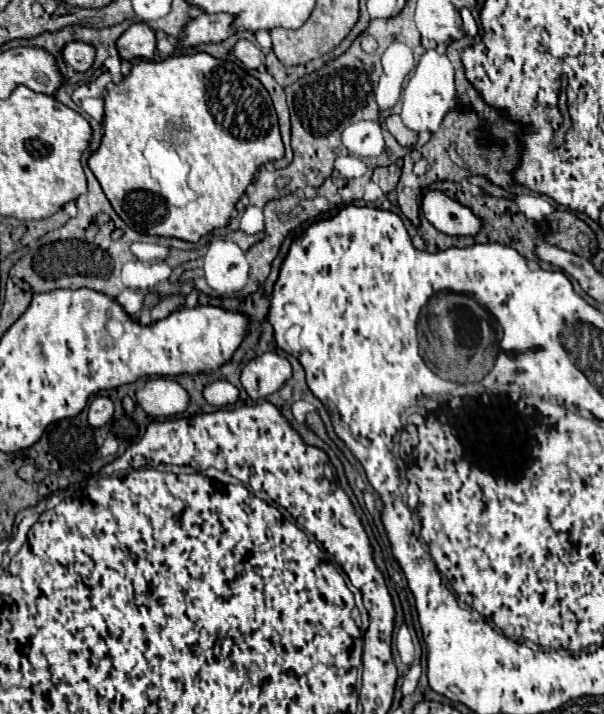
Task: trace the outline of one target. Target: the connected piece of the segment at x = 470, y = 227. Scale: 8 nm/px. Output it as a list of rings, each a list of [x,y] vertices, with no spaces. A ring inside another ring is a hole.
[[[428,191],[422,201],[426,219],[446,235],[476,235],[482,221],[458,201],[448,199],[442,191]]]

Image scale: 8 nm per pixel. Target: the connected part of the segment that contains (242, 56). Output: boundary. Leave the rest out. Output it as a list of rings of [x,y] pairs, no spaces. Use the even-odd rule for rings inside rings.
[[[240,39],[236,43],[234,53],[246,65],[246,69],[258,69],[260,65],[264,65],[264,53],[254,43],[250,43],[248,39]]]

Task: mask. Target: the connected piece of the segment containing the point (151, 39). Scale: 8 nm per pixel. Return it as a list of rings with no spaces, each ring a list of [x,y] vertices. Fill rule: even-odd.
[[[134,23],[118,39],[118,53],[122,59],[152,59],[156,53],[156,35],[146,23]]]

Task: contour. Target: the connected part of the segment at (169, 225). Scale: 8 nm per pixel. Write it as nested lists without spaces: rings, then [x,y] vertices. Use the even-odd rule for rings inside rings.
[[[208,53],[174,55],[174,57],[168,57],[168,59],[160,61],[160,63],[156,63],[156,61],[138,61],[132,67],[130,75],[124,77],[118,85],[114,85],[108,91],[108,95],[104,97],[104,103],[106,103],[104,137],[102,137],[100,149],[88,159],[88,167],[92,169],[96,179],[100,181],[108,201],[112,203],[114,211],[122,217],[122,221],[128,227],[132,227],[134,231],[144,233],[144,235],[176,237],[176,239],[184,239],[184,241],[190,241],[190,243],[198,243],[202,235],[210,233],[212,229],[226,227],[230,223],[230,215],[234,211],[236,201],[244,195],[246,187],[252,183],[254,173],[260,169],[260,165],[284,157],[284,145],[282,145],[280,131],[278,131],[276,111],[272,107],[272,99],[270,99],[268,91],[264,89],[264,85],[256,77],[246,73],[240,65],[216,59],[216,57],[212,57]]]

